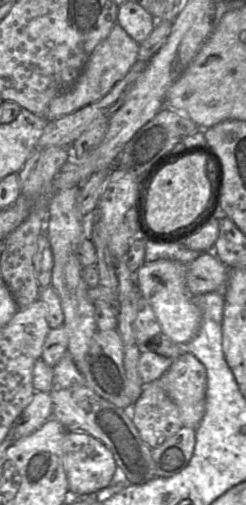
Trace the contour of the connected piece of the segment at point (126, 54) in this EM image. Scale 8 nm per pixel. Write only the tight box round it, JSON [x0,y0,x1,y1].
[46,23,139,121]

